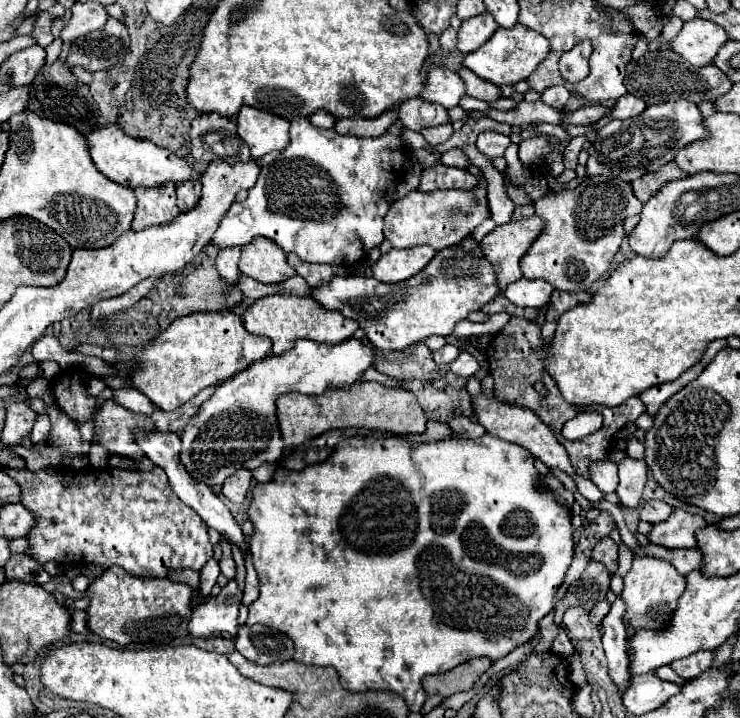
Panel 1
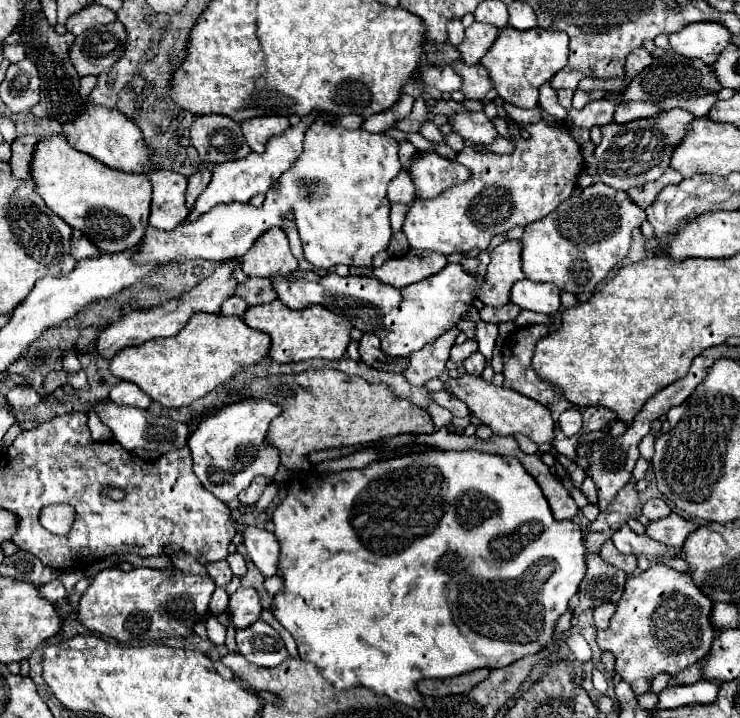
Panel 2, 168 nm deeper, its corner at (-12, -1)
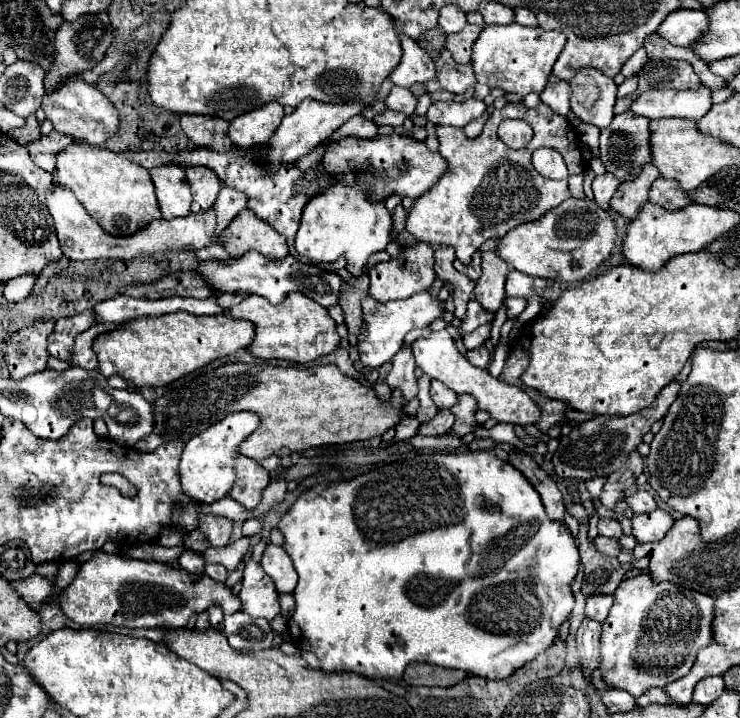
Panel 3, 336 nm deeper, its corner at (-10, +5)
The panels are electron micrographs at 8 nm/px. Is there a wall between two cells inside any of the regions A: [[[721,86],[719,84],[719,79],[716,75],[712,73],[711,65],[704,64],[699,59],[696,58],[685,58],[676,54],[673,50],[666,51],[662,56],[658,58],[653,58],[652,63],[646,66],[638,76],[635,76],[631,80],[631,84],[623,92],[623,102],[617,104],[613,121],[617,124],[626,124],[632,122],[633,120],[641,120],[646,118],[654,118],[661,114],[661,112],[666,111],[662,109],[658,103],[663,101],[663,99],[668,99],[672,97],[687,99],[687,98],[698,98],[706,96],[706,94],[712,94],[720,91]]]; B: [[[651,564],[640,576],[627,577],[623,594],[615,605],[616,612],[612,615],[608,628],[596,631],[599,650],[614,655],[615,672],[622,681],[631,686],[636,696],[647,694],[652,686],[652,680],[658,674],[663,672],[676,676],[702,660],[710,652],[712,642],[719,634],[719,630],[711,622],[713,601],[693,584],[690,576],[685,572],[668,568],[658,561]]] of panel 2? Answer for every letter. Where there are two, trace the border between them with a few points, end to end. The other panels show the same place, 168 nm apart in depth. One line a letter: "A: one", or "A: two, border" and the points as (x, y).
A: two, border (622, 102), (647, 100), (657, 104)
B: one

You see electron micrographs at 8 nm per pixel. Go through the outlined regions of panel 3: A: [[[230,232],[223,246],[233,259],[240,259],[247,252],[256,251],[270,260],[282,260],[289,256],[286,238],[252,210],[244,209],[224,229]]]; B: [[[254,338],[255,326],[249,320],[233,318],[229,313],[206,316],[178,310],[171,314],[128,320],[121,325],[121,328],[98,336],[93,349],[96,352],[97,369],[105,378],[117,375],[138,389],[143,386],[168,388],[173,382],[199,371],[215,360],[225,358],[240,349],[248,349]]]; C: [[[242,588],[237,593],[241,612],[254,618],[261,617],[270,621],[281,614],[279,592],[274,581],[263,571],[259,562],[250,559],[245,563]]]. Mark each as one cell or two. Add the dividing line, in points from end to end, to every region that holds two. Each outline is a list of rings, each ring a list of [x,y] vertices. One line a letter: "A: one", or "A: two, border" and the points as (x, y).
A: one
B: one
C: one

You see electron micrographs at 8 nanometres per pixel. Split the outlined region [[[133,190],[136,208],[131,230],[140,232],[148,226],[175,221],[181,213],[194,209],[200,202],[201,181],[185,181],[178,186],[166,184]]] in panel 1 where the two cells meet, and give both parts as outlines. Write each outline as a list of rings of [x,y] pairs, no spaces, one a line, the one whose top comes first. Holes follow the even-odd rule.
[[[185,181],[185,183],[175,186],[175,193],[180,211],[190,211],[200,202],[201,181]]]
[[[175,185],[133,189],[136,198],[131,230],[140,232],[148,226],[164,225],[180,217]]]

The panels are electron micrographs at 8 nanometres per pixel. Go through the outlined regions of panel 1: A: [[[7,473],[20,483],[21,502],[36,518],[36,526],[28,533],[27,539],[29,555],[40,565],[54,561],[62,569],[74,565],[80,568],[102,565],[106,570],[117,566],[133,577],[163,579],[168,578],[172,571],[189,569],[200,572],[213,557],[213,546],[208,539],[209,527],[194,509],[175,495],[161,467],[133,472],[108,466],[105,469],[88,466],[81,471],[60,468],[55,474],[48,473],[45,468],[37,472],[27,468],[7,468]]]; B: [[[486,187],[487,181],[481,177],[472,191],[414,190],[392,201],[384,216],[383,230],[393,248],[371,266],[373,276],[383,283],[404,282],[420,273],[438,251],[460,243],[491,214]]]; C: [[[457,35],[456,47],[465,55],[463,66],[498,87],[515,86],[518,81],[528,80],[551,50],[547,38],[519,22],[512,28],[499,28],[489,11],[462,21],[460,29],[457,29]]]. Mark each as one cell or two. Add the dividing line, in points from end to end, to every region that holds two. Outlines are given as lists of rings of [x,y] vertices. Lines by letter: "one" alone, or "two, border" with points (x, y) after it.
A: one
B: two, border (392, 248), (427, 244), (437, 251)
C: two, border (498, 27), (478, 48), (465, 55)

